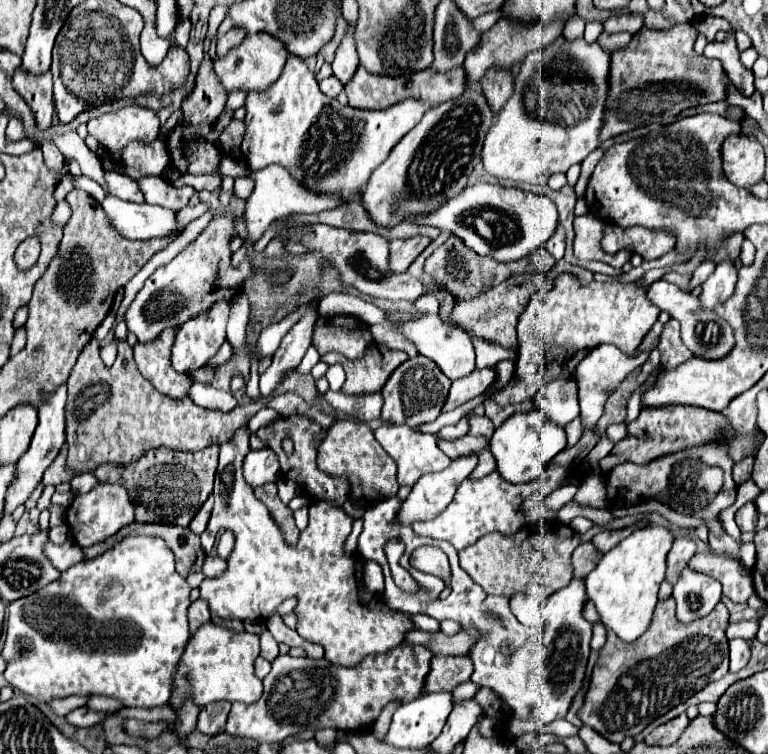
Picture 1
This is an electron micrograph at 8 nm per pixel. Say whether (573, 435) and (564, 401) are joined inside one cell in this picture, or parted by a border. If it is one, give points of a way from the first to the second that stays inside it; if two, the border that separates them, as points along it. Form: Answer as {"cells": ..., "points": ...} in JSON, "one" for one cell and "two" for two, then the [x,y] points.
{"cells":"two","points":[[564,427],[567,427],[567,424],[569,424],[571,420],[574,420],[575,418],[577,418],[577,416],[580,415]]}

